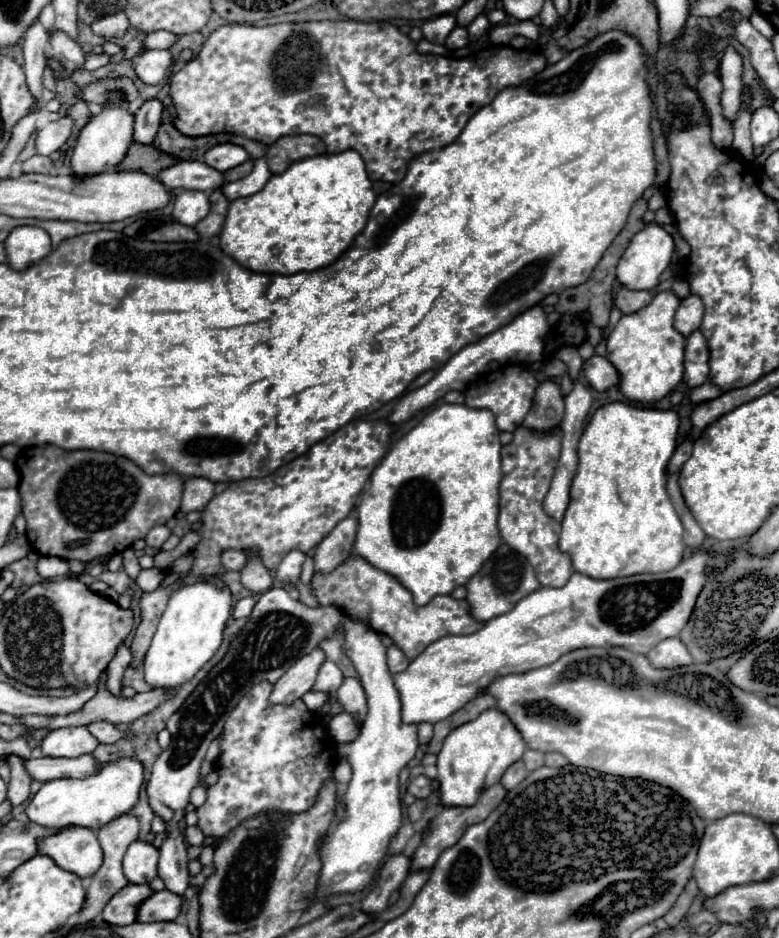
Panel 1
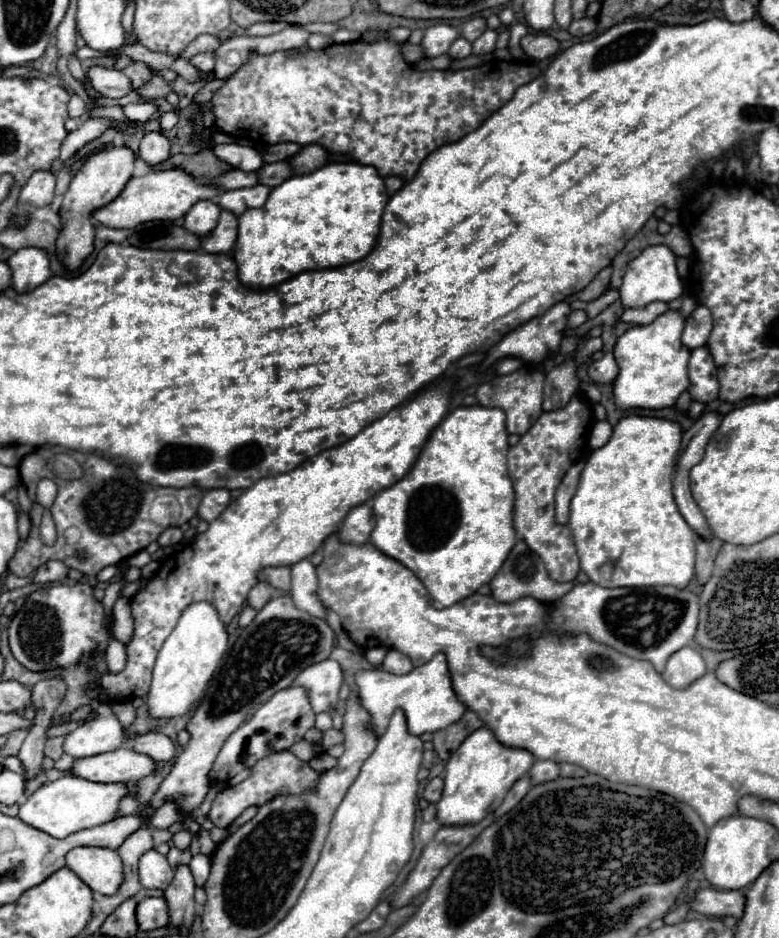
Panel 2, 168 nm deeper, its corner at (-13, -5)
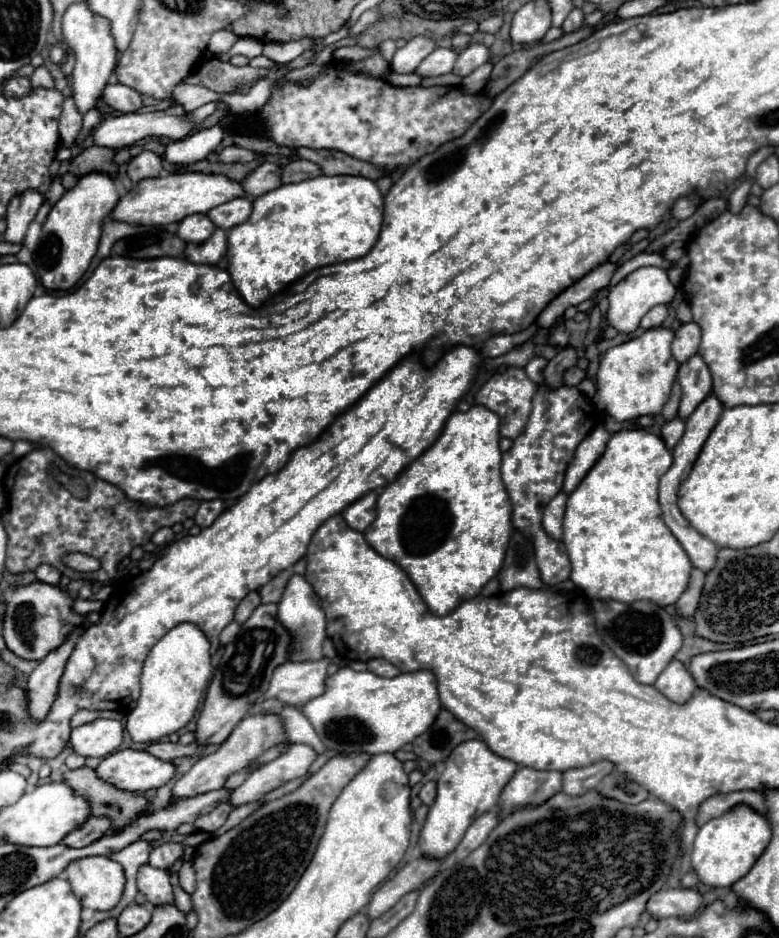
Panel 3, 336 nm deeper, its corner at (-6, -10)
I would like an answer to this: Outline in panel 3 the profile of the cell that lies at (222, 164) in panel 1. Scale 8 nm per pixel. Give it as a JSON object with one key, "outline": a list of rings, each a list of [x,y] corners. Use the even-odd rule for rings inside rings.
{"outline":[[[228,146],[218,154],[220,162],[252,162],[256,154],[252,150],[240,148],[240,146]]]}

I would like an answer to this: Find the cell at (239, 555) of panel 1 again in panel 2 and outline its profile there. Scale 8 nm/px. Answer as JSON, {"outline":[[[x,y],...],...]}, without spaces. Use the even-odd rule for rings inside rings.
{"outline":[[[267,567],[259,573],[259,581],[273,585],[275,589],[289,591],[291,587],[291,569],[289,567]]]}

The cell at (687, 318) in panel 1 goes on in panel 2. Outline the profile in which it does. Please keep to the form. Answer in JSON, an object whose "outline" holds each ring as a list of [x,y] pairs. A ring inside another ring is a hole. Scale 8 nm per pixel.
{"outline":[[[699,305],[699,307],[691,313],[691,317],[685,321],[685,331],[683,331],[681,343],[683,343],[687,349],[703,347],[703,345],[707,345],[707,339],[709,339],[709,335],[711,335],[711,329],[713,329],[711,311],[709,311],[705,305]]]}

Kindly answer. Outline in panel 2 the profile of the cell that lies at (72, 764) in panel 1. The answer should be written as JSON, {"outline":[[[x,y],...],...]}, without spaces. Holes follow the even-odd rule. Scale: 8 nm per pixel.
{"outline":[[[119,747],[109,753],[77,759],[71,769],[73,775],[97,783],[129,783],[155,773],[157,765],[149,755],[137,753],[131,747]]]}

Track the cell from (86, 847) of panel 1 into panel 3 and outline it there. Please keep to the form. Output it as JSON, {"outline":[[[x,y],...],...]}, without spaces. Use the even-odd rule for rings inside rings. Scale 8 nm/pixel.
{"outline":[[[88,856],[68,864],[64,870],[82,906],[110,910],[118,904],[124,890],[124,870],[108,856]]]}

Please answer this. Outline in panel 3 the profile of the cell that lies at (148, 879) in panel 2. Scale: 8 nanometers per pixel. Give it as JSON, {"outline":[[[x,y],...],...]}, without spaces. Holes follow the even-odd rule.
{"outline":[[[144,864],[138,870],[138,890],[148,898],[150,904],[158,904],[158,902],[174,902],[174,894],[172,894],[172,886],[168,880],[168,872],[154,868],[150,864]]]}

